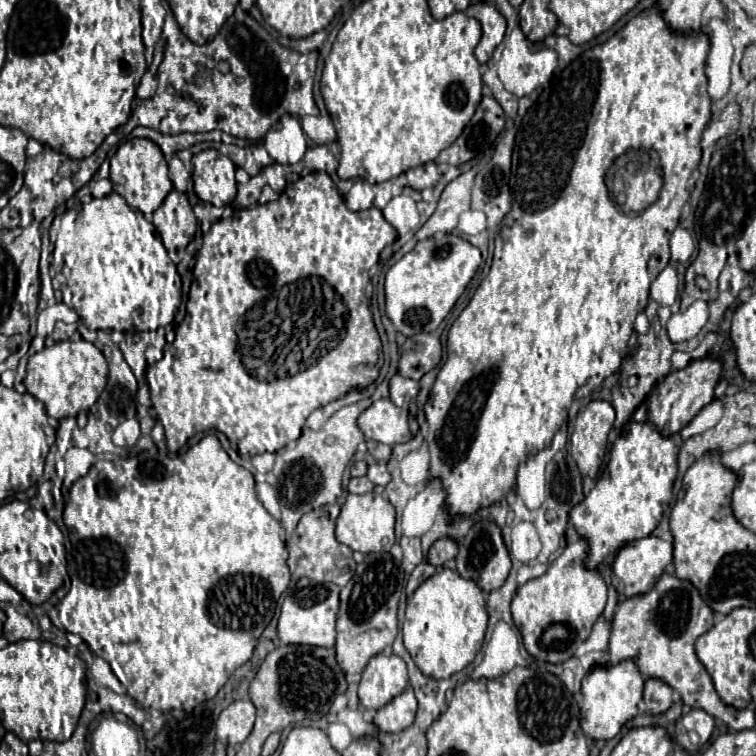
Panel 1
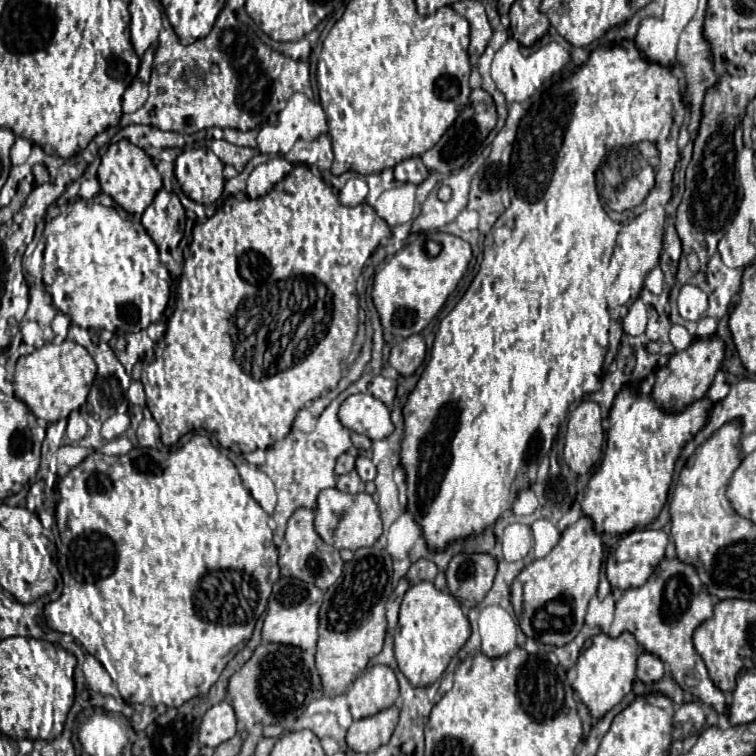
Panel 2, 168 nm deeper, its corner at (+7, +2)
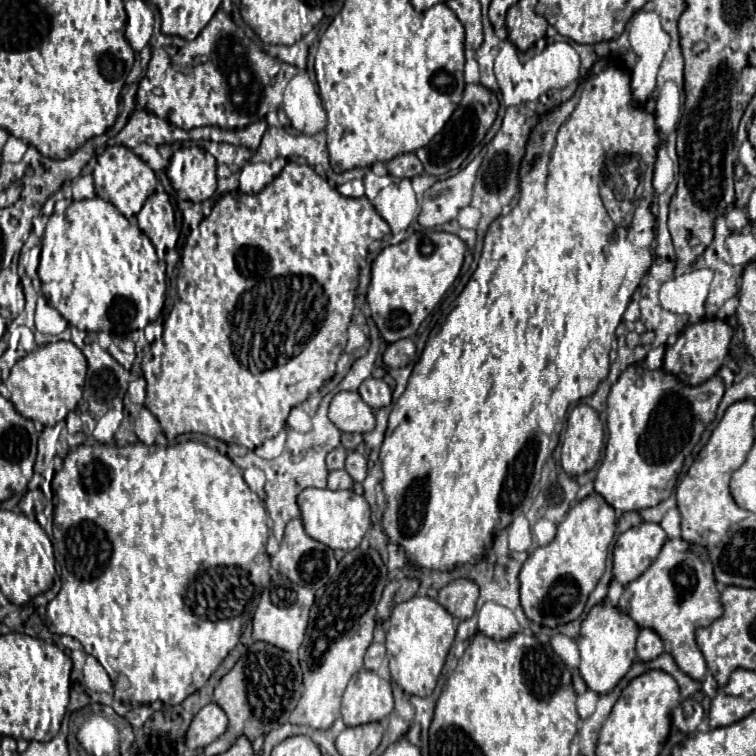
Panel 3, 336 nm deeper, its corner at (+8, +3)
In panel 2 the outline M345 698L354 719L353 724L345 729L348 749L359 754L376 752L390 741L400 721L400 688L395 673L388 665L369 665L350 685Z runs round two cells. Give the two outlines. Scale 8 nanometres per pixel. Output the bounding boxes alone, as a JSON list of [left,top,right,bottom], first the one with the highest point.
[[345,665,401,721],[345,705,400,753]]

